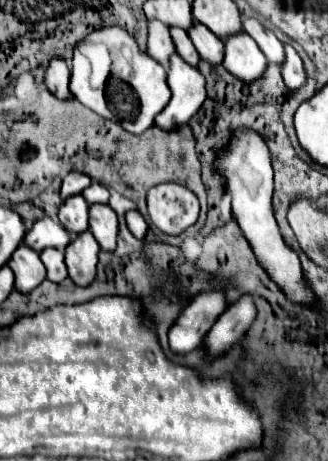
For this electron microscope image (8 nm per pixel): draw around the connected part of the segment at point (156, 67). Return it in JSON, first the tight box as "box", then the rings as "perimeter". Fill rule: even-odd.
{"box":[71,26,171,134],"perimeter":[[[115,26],[97,30],[75,46],[71,92],[83,106],[105,120],[117,120],[131,134],[151,128],[155,116],[171,98],[163,66],[153,62],[149,54],[141,54],[135,38]]]}

